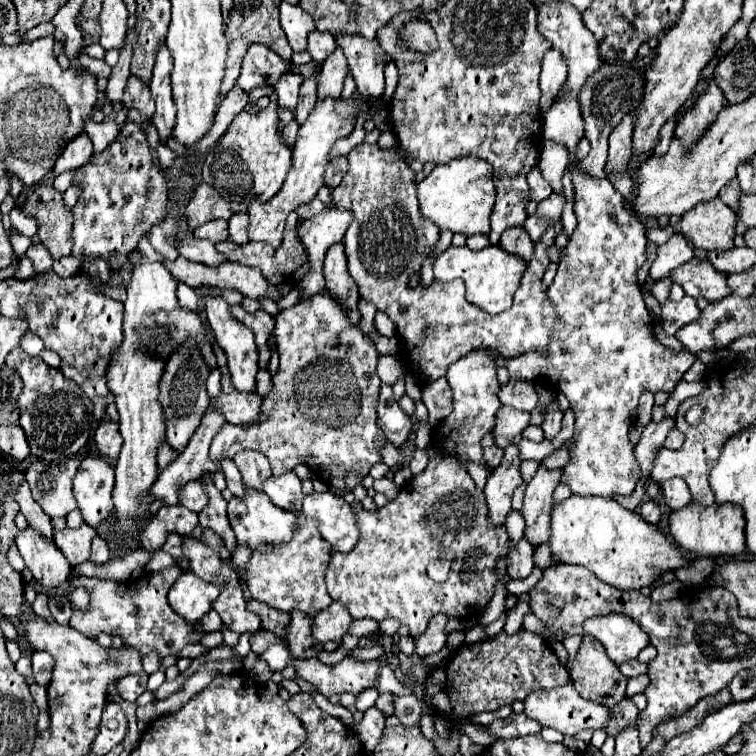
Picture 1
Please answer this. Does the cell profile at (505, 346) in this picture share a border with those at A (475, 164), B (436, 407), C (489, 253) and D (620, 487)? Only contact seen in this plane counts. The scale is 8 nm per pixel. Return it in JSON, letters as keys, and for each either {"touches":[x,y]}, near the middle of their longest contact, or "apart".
{"A":{"touches":[421,212]},"B":{"touches":[433,380]},"C":{"touches":[480,307]},"D":{"touches":[552,323]}}

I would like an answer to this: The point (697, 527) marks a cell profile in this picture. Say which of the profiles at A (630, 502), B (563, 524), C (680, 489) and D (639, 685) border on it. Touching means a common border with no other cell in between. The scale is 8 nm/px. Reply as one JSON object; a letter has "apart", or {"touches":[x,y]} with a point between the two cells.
{"A":"apart","B":{"touches":[678,546]},"C":{"touches":[683,507]},"D":"apart"}

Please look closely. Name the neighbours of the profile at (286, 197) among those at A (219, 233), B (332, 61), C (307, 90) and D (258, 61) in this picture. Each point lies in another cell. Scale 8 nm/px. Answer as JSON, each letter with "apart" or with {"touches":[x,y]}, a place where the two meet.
{"A":"apart","B":{"touches":[325,98]},"C":{"touches":[309,114]},"D":"apart"}

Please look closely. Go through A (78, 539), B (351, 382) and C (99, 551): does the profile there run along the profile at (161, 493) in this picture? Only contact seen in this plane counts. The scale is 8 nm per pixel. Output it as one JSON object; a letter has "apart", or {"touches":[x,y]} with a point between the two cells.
{"A":"apart","B":{"touches":[211,442]},"C":"apart"}

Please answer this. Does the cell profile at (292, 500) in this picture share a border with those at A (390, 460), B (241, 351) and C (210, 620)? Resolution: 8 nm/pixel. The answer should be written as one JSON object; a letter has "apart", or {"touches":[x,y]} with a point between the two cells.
{"A":"apart","B":"apart","C":"apart"}

